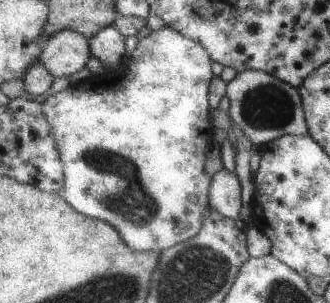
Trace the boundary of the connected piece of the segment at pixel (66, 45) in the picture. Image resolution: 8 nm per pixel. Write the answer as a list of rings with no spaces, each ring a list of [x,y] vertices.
[[[62,30],[49,37],[40,61],[55,78],[72,76],[88,64],[91,40],[78,30]]]

